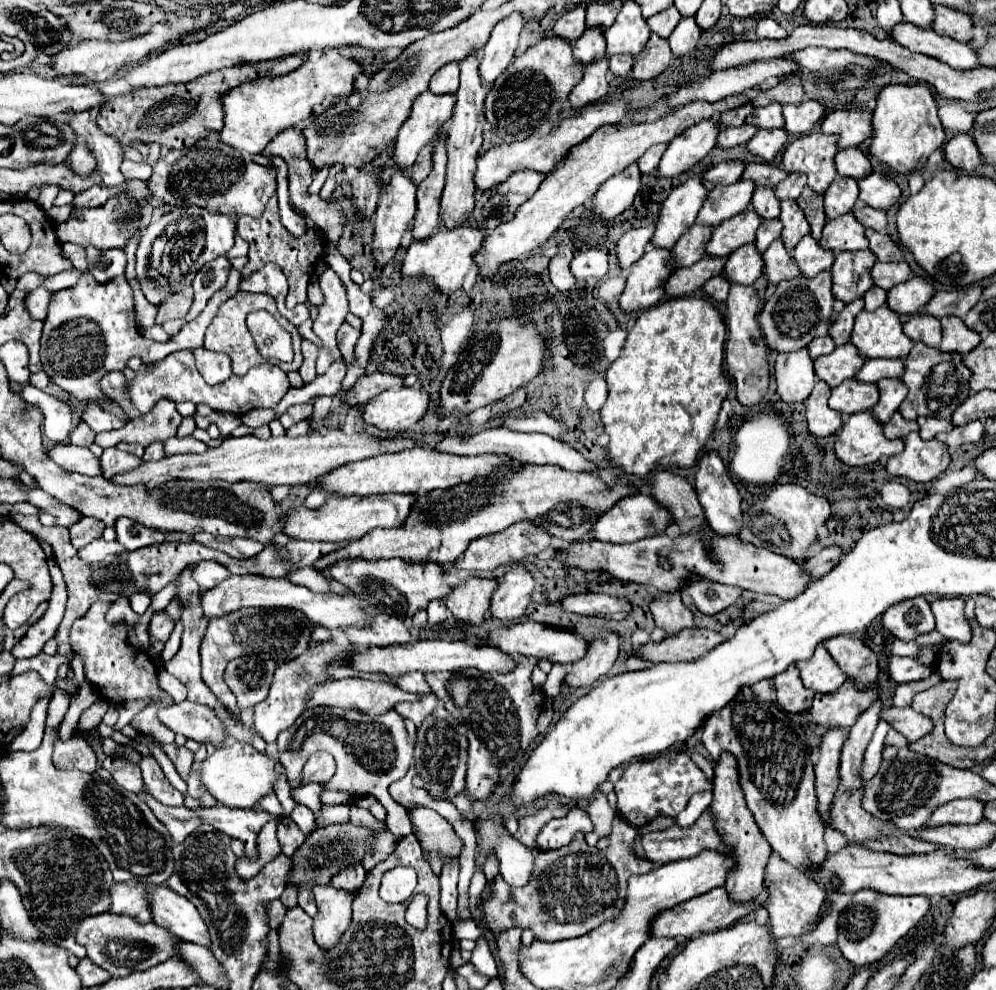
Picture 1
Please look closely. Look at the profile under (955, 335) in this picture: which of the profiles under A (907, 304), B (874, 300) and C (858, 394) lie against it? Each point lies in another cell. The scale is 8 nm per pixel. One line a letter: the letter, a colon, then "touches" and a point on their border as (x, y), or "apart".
A: apart
B: apart
C: apart

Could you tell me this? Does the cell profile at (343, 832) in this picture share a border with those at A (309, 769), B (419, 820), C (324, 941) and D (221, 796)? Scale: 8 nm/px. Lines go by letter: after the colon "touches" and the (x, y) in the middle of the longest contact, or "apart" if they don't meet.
A: apart
B: apart
C: touches (320, 885)
D: apart

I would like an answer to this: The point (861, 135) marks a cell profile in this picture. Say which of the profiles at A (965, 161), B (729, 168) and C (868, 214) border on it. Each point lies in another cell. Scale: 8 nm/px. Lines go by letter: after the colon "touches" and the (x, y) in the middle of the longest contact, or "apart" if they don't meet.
A: apart
B: apart
C: apart

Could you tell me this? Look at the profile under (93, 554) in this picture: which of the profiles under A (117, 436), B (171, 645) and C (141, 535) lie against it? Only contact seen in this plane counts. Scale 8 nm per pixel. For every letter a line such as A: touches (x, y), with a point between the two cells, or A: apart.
A: apart
B: apart
C: touches (121, 544)

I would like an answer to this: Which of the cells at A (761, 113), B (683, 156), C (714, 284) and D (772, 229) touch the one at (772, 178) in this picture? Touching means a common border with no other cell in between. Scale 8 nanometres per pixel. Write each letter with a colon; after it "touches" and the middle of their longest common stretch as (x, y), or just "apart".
A: apart
B: apart
C: apart
D: apart

